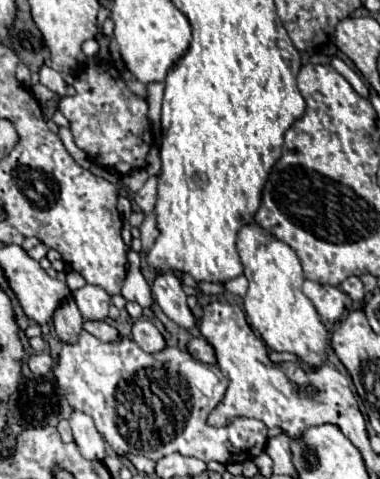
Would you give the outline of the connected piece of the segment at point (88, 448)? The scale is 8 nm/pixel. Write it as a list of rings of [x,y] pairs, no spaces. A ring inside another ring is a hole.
[[[73,412],[69,422],[71,422],[73,436],[75,436],[75,444],[79,446],[83,458],[103,462],[103,458],[105,458],[105,442],[101,438],[101,434],[95,430],[95,424],[91,422],[91,418],[87,418],[87,414]]]

